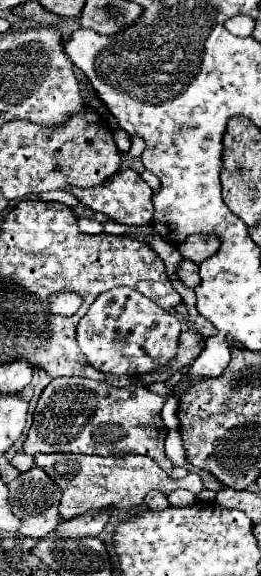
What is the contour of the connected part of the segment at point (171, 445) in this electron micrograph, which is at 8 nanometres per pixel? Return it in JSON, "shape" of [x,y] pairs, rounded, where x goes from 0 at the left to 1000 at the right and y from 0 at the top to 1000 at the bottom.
{"shape":[[[648,748],[640,766],[632,766],[632,786],[663,807],[724,811],[724,797],[716,797],[716,786],[701,780],[701,766],[693,766],[686,748]]]}

